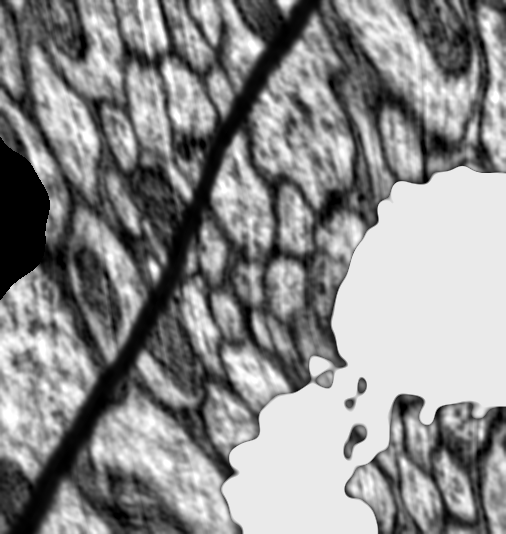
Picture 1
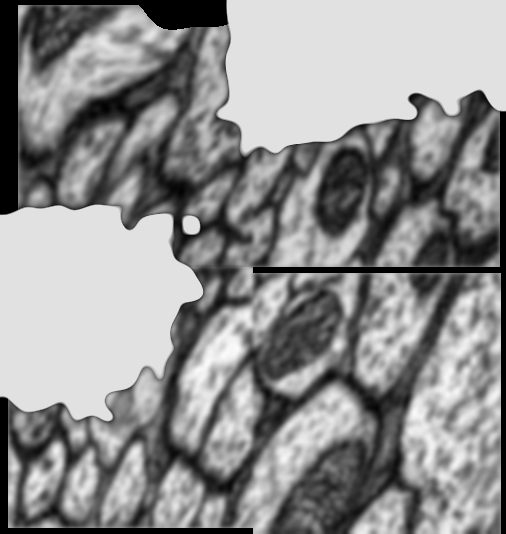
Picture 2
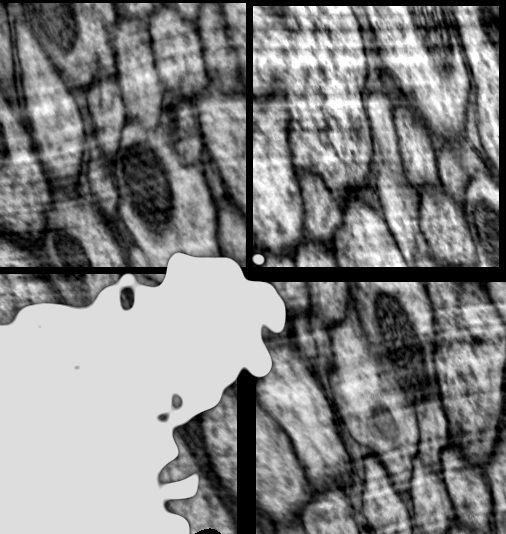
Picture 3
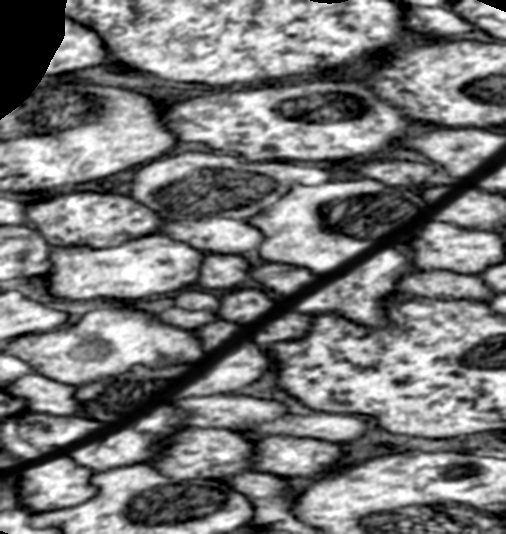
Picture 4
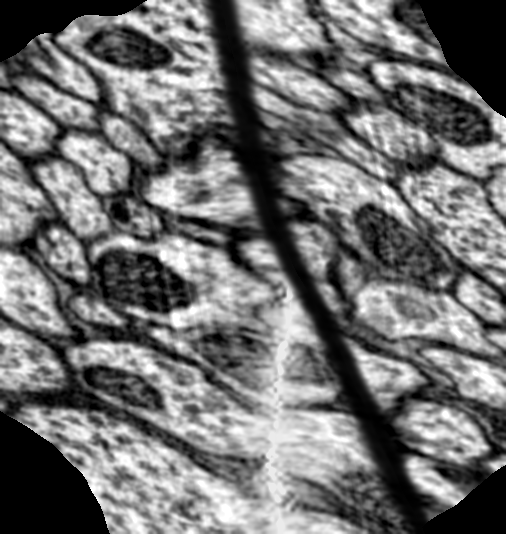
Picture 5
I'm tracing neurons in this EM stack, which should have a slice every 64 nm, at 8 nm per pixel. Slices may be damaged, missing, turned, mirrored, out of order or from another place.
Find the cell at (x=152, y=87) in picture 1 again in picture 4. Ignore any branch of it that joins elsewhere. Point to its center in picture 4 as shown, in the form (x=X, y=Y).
(x=468, y=207)

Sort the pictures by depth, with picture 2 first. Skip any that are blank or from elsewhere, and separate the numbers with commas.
2, 3, 4, 5, 1

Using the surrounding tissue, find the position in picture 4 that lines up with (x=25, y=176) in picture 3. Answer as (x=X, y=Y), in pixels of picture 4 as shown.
(x=452, y=108)

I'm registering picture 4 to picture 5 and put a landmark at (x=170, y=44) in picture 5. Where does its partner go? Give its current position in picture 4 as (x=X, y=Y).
(x=463, y=373)

